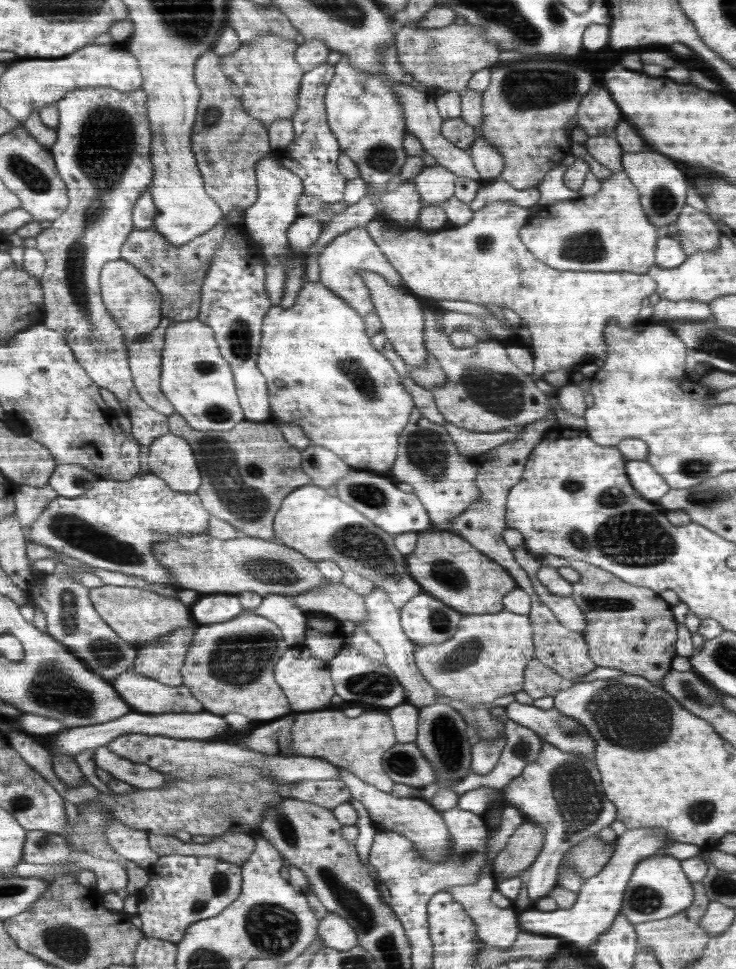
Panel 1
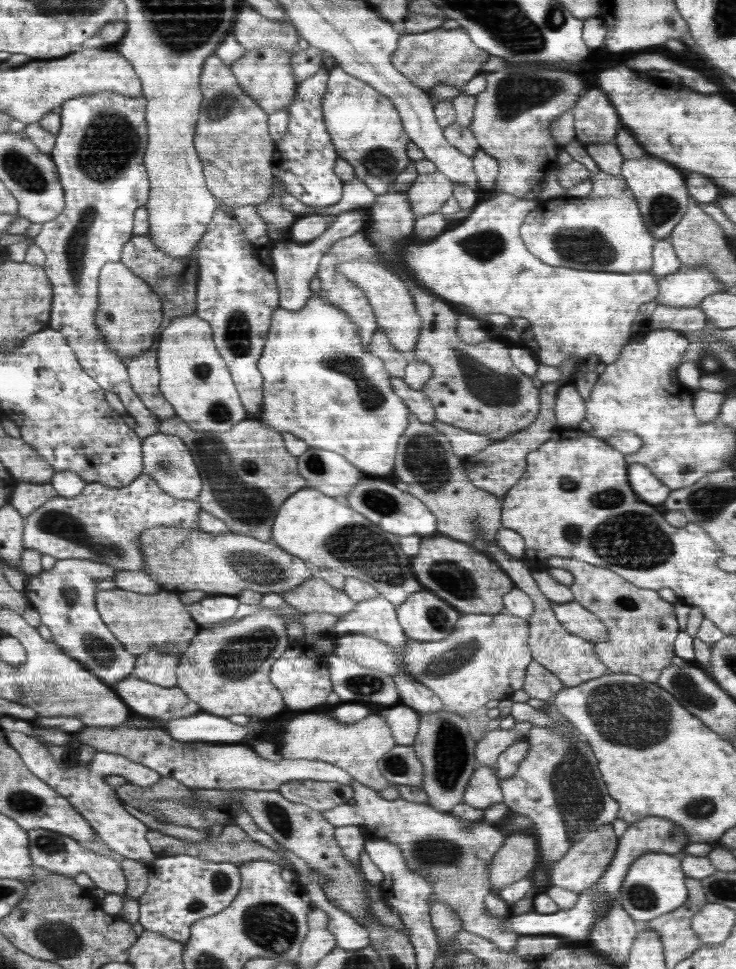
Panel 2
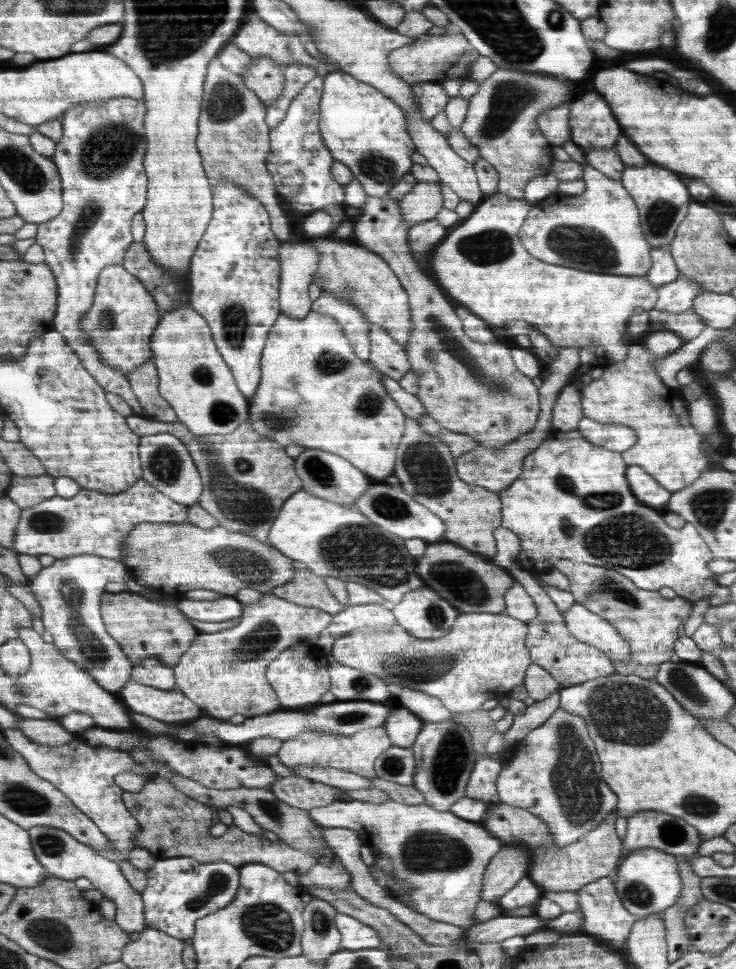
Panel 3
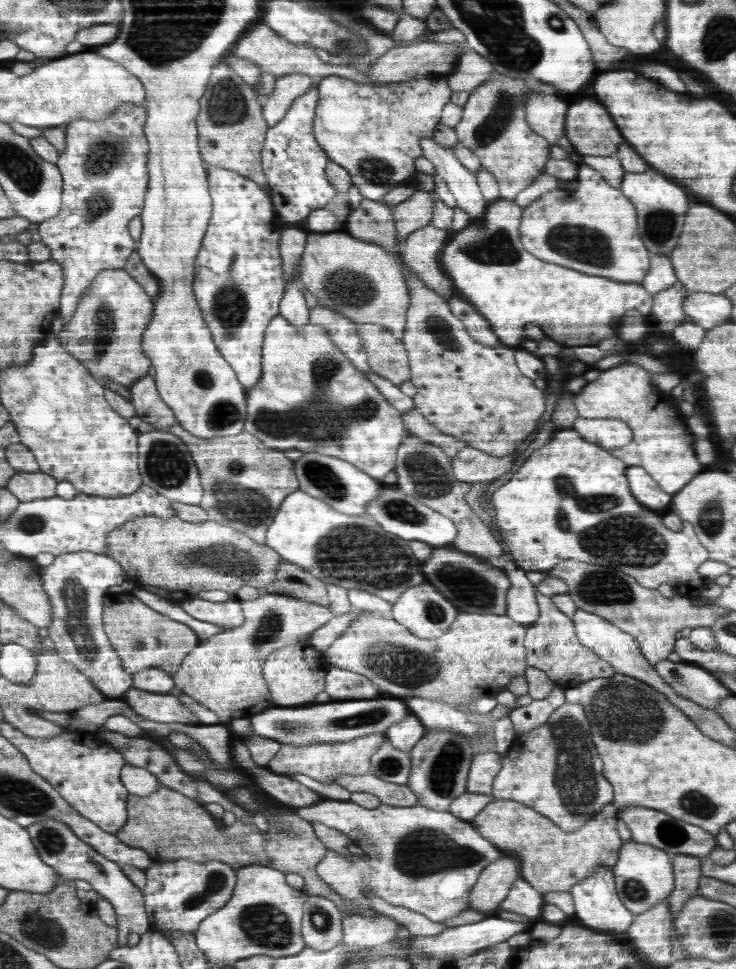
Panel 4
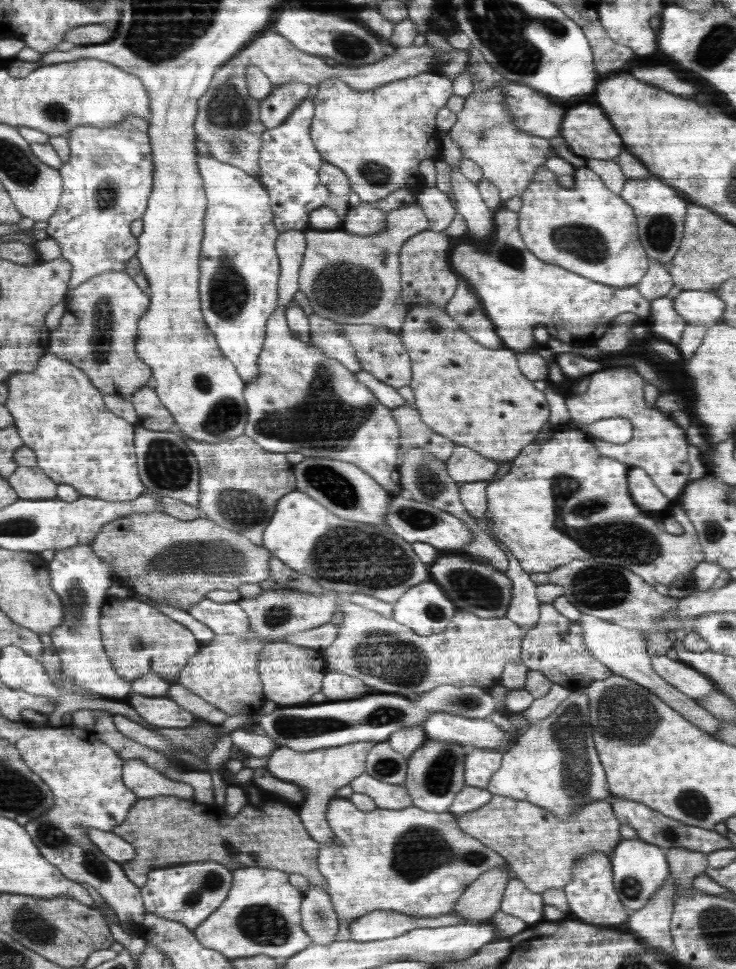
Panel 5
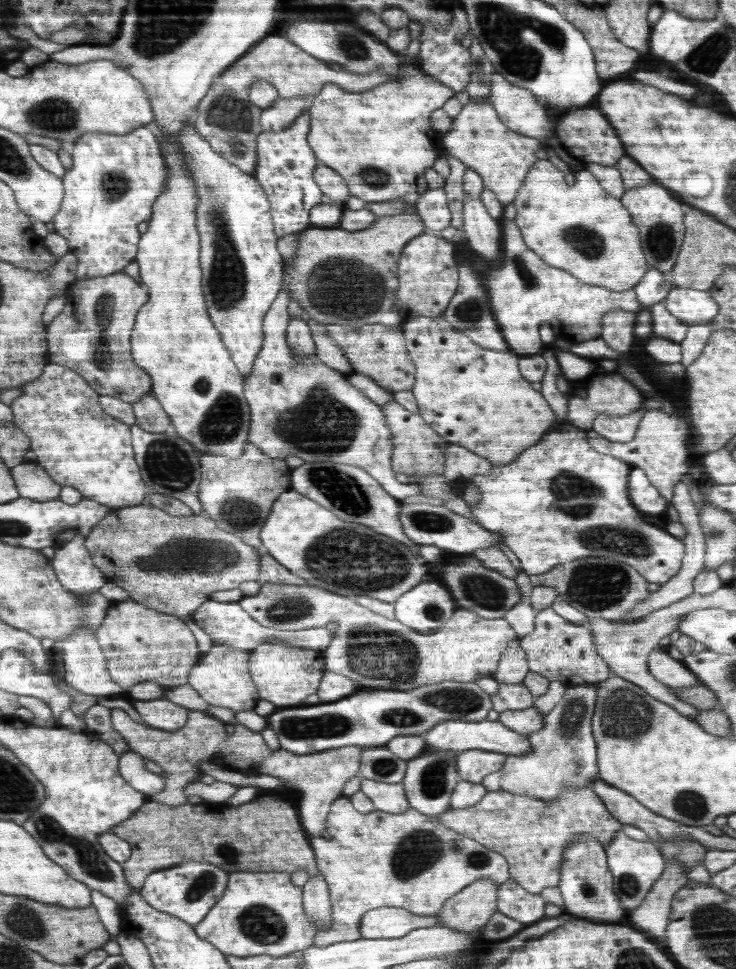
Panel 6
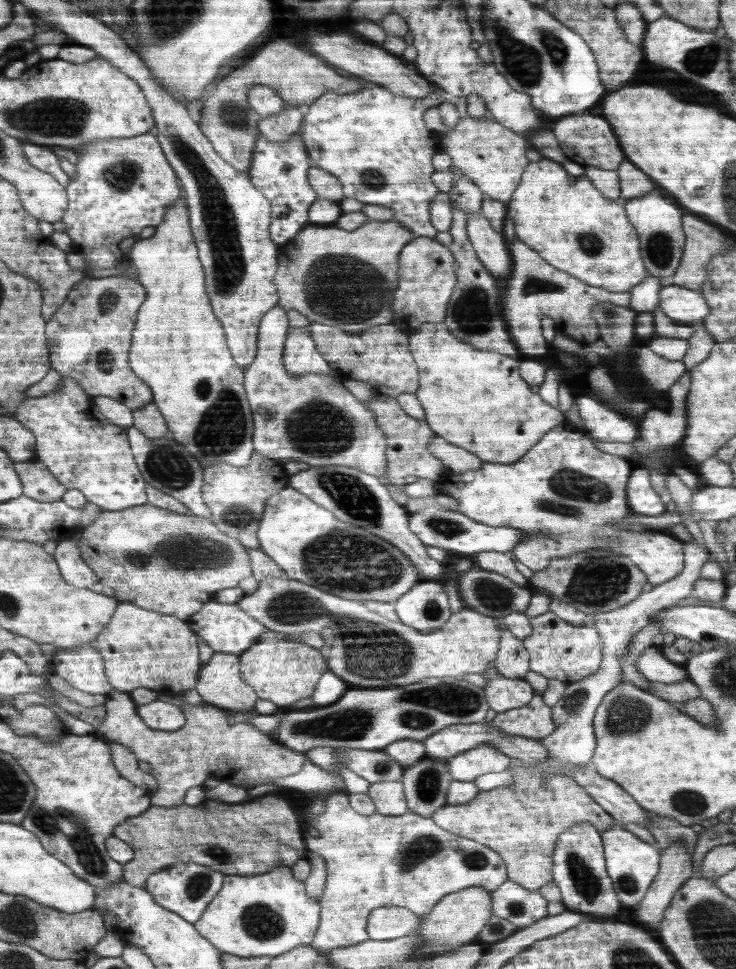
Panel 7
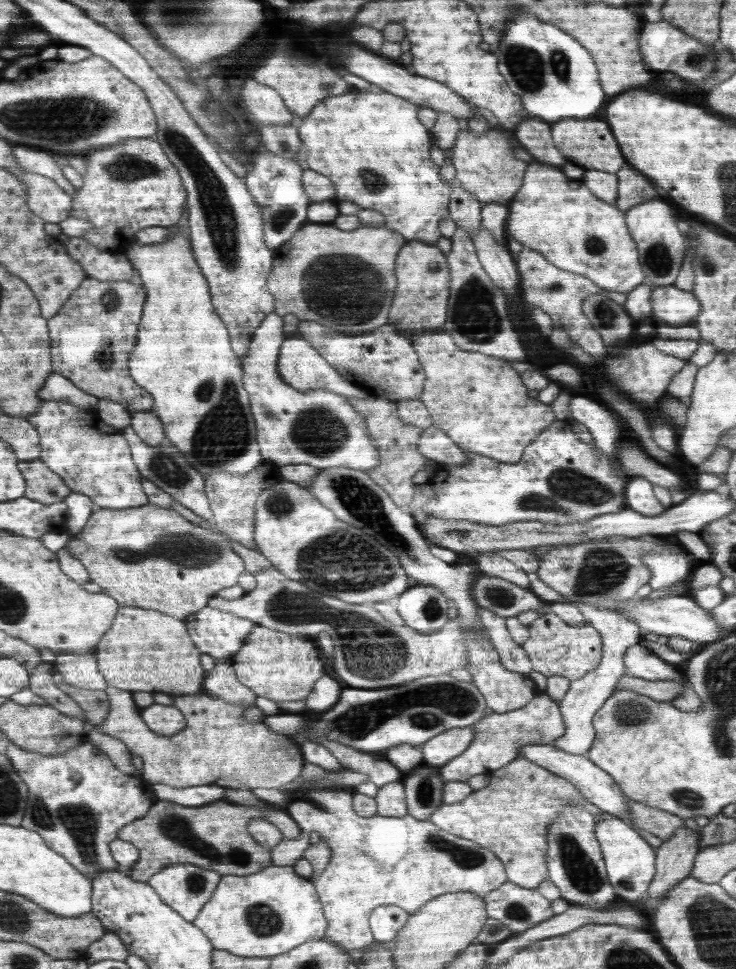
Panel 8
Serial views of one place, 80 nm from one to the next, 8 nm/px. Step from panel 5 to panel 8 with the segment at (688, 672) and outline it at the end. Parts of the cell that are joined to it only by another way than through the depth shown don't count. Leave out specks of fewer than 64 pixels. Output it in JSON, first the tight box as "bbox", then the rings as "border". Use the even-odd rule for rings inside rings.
{"bbox":[624,643,680,680],"border":[[[639,643],[627,648],[624,655],[626,674],[644,678],[644,680],[680,680],[680,674],[673,665],[660,659],[656,653]]]}

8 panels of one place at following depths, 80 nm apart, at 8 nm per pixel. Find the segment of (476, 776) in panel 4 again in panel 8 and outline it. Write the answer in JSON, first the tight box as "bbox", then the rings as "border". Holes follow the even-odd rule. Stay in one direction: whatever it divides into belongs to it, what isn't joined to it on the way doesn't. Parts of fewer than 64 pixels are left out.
{"bbox":[441,692,565,783],"border":[[[539,692],[526,707],[515,711],[498,713],[489,711],[478,723],[472,725],[475,740],[462,755],[452,759],[441,768],[441,776],[447,783],[450,781],[467,782],[470,777],[490,773],[506,767],[524,747],[531,744],[552,745],[554,740],[565,731],[564,721],[560,714],[559,701],[547,693]]]}

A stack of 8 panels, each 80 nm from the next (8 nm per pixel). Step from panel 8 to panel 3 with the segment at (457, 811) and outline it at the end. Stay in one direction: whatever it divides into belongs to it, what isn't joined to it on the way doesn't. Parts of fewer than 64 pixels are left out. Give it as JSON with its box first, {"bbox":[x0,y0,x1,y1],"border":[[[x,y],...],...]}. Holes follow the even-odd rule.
{"bbox":[478,803,624,892],"border":[[[494,803],[487,806],[486,813],[478,824],[488,828],[500,840],[500,844],[507,846],[524,846],[532,856],[529,866],[530,877],[543,892],[545,891],[572,891],[577,892],[583,886],[611,876],[619,866],[622,858],[624,844],[616,835],[615,822],[618,818],[616,812],[610,813],[598,827],[593,828],[576,843],[564,847],[556,847],[552,841],[550,828],[544,821],[527,809],[518,808],[515,805]]]}

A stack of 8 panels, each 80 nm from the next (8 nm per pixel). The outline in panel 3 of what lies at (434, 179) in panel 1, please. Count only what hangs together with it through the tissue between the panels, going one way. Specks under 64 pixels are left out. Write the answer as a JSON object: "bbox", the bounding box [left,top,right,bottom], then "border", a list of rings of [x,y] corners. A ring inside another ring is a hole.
{"bbox":[399,180,443,228],"border":[[[440,180],[433,183],[417,181],[414,188],[399,200],[401,213],[409,228],[434,219],[443,208],[443,199]]]}

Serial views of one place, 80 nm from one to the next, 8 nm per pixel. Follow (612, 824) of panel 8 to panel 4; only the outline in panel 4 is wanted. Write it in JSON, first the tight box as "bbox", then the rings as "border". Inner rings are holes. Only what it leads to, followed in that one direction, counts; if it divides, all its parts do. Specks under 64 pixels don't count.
{"bbox":[611,841,674,916],"border":[[[626,841],[618,852],[618,861],[611,870],[615,878],[615,891],[622,904],[634,916],[650,911],[655,904],[667,900],[674,890],[674,871],[666,852],[650,844]]]}

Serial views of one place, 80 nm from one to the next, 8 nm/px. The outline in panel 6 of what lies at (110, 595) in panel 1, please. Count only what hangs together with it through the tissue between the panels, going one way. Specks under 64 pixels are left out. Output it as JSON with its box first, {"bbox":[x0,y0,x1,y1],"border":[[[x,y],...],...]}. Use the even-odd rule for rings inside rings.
{"bbox":[95,599,198,691],"border":[[[134,599],[112,602],[112,608],[108,612],[102,626],[96,630],[95,635],[102,646],[103,655],[107,659],[107,669],[112,680],[123,685],[125,691],[140,683],[152,681],[164,688],[171,689],[172,686],[180,687],[188,684],[188,673],[194,664],[198,663],[198,644],[188,630],[188,626],[182,622],[182,618],[168,613],[158,612],[156,609],[148,608]]]}

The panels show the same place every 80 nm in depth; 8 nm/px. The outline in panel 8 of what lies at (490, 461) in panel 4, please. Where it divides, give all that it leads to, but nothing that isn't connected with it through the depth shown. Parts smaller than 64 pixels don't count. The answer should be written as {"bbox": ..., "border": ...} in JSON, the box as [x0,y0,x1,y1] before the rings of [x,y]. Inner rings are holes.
{"bbox":[419,424,468,466],"border":[[[434,424],[426,428],[420,436],[419,451],[439,464],[460,466],[468,463],[464,450],[460,449],[452,439],[448,439],[446,433],[436,428]]]}

